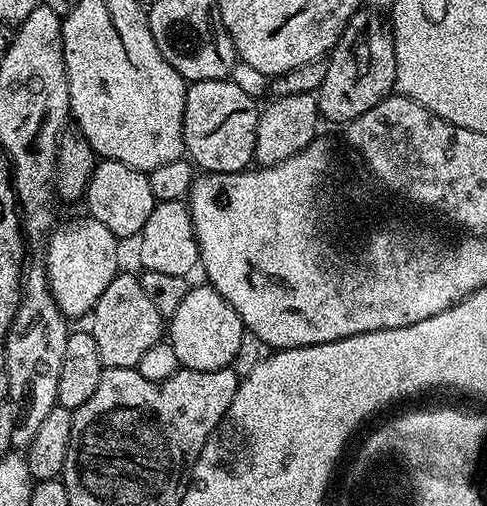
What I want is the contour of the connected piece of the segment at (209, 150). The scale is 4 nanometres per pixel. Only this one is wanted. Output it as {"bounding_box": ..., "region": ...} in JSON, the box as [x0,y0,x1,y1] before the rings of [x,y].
{"bounding_box":[183,79,260,173],"region":[[[235,79],[190,82],[183,116],[186,156],[207,173],[240,173],[255,161],[260,112],[260,102],[255,102]]]}

